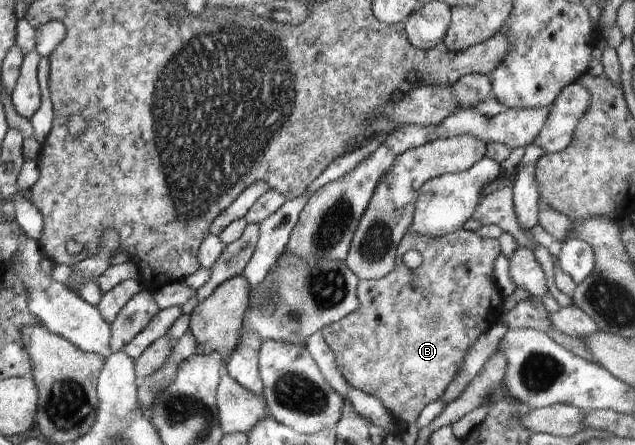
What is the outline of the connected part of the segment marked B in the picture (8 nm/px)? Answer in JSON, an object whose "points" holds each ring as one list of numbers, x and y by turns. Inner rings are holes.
{"points":[[463,228,440,238,411,233,403,236,391,273,378,280,359,281,358,309,321,329,325,343,333,352,335,367,345,381,379,399,396,422,415,423,423,408,443,395,477,338,502,319,506,310,505,297,491,277,493,260,501,254,499,248,497,239,481,238,474,231],[407,251,421,253,422,263,416,269,410,269,403,262]]}

